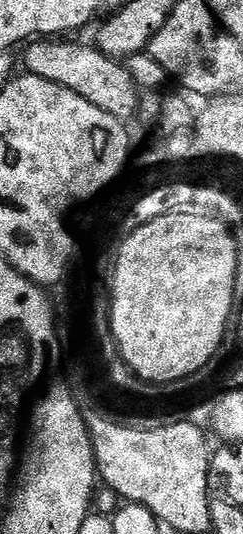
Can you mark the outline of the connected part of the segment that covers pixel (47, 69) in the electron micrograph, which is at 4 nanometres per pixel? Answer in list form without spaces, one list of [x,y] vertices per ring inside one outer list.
[[[69,41],[30,42],[24,48],[26,49],[24,70],[55,85],[63,85],[71,89],[71,93],[79,93],[79,97],[91,101],[91,105],[111,113],[119,120],[129,121],[132,115],[134,118],[139,111],[139,88],[135,85],[131,73],[127,73],[124,62],[105,55],[97,50],[96,46],[84,47],[81,43],[65,42]]]

